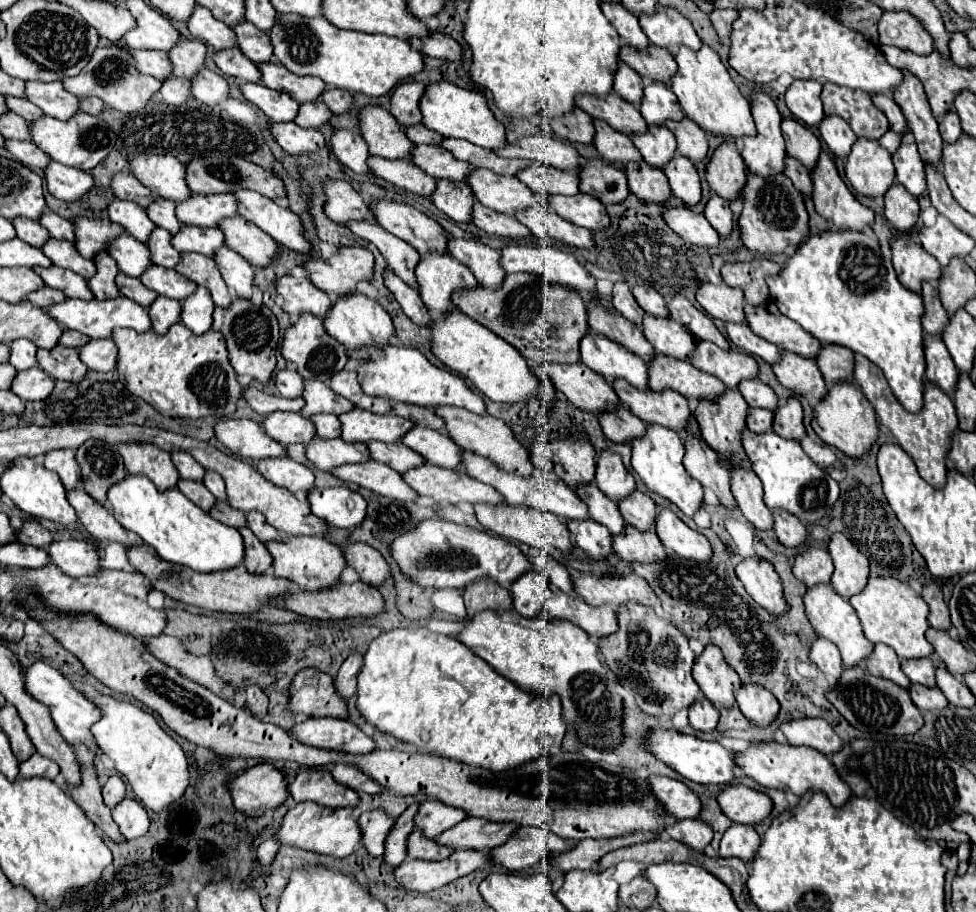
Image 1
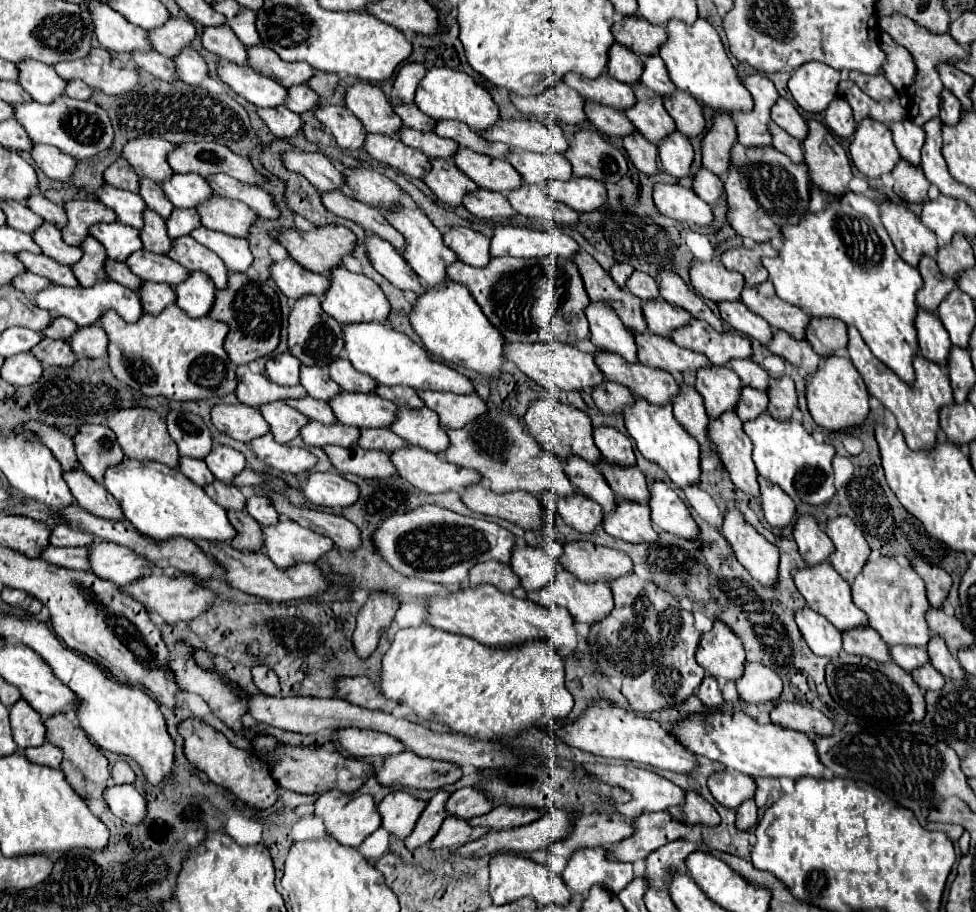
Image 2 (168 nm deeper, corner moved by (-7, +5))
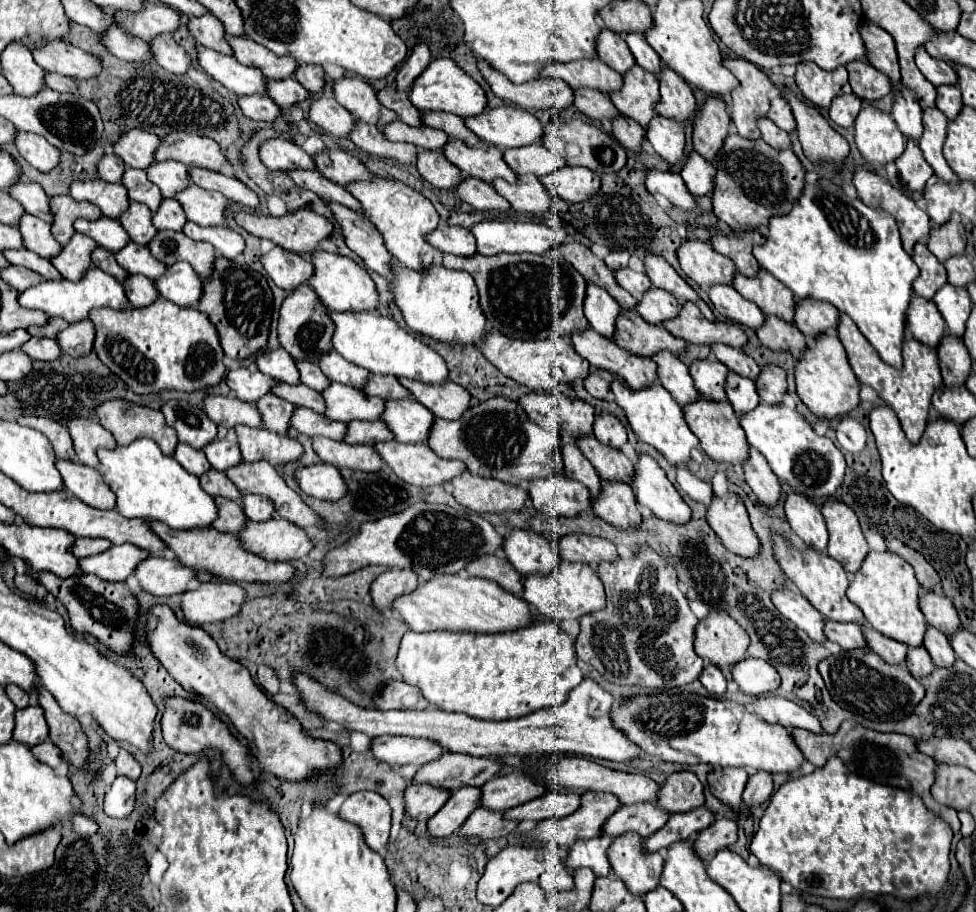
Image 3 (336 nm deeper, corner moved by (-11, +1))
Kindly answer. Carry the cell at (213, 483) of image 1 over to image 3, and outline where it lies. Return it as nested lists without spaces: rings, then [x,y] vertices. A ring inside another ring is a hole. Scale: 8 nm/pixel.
[[[212,440],[208,446],[204,446],[204,454],[208,458],[208,462],[212,464],[212,468],[224,472],[230,466],[240,464],[242,454],[238,450],[236,444],[230,444],[228,440]]]

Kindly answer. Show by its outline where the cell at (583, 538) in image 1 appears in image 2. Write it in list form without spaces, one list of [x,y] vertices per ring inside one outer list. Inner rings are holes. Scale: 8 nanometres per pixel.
[[[578,490],[568,498],[558,498],[550,492],[544,492],[539,499],[547,514],[554,519],[556,515],[558,520],[561,518],[570,528],[582,534],[592,534],[592,530],[602,526],[602,518],[604,518],[602,508],[590,498],[586,498],[584,494],[580,494]]]

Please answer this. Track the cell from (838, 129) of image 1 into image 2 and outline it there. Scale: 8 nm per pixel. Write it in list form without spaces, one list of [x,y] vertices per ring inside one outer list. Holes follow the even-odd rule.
[[[834,98],[830,102],[830,106],[824,114],[824,120],[826,120],[828,128],[840,138],[852,138],[852,134],[856,132],[852,108],[848,106],[848,102],[844,98]]]

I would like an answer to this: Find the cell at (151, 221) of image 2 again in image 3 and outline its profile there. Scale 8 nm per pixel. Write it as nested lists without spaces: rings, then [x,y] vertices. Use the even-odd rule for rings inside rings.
[[[130,202],[128,210],[124,210],[120,216],[120,224],[136,244],[146,246],[156,236],[156,228],[152,226],[152,212],[140,202]]]

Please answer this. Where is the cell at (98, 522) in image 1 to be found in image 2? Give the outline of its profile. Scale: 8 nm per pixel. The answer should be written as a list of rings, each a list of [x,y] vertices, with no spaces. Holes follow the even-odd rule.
[[[78,468],[72,472],[64,472],[64,480],[76,502],[86,512],[106,520],[124,520],[124,514],[120,514],[120,506],[116,506],[112,494],[108,494],[102,484],[92,482],[92,478],[84,470]]]

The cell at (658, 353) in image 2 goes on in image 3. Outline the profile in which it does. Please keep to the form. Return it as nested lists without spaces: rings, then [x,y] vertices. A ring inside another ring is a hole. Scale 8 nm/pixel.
[[[622,310],[616,320],[616,330],[612,340],[638,356],[654,356],[660,350],[670,350],[680,354],[686,348],[682,338],[676,338],[664,330],[664,326],[652,326],[636,314],[636,310]]]

